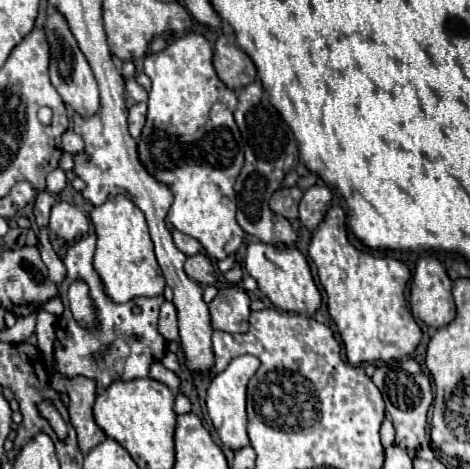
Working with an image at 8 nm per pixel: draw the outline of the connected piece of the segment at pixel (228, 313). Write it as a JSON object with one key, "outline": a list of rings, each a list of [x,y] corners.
{"outline":[[[231,285],[217,293],[217,297],[209,303],[211,325],[213,329],[227,333],[247,333],[249,331],[249,295]]]}

